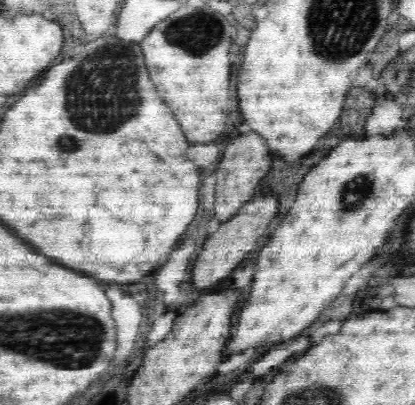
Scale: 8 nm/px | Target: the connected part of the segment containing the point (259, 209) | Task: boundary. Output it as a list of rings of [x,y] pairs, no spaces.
[[[253,197],[253,201],[246,201],[231,217],[233,219],[226,220],[221,223],[218,230],[209,235],[203,246],[203,251],[199,253],[195,267],[193,267],[193,287],[195,289],[205,289],[205,287],[213,287],[217,283],[221,283],[221,279],[225,279],[247,255],[249,251],[257,250],[259,246],[257,242],[267,231],[271,219],[277,213],[277,199],[275,197]]]

